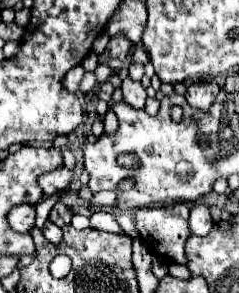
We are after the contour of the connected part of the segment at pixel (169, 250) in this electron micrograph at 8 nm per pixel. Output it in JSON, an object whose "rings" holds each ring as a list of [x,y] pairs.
{"rings":[[[177,202],[169,208],[143,208],[143,210],[137,210],[137,214],[135,214],[137,230],[143,238],[143,242],[147,244],[147,248],[171,264],[183,264],[183,266],[187,264],[185,242],[191,236],[187,218],[189,218],[189,206],[185,202]]]}

